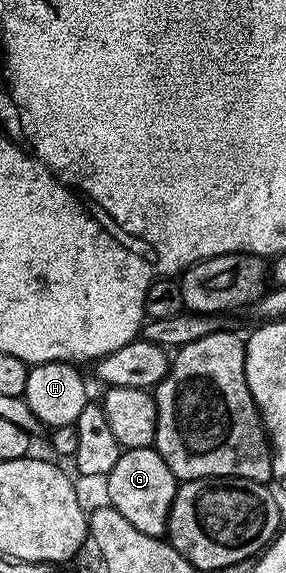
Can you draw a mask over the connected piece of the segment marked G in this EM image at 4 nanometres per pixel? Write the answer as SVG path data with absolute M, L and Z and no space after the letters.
M143 446L121 452L118 464L114 464L114 468L110 468L106 475L107 482L107 501L115 510L122 512L122 516L126 516L126 520L130 520L130 524L134 524L138 532L155 538L167 535L168 517L174 504L178 479L174 472L170 472L166 460L162 460L155 448Z

